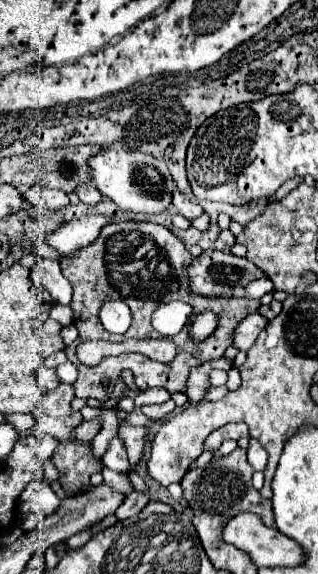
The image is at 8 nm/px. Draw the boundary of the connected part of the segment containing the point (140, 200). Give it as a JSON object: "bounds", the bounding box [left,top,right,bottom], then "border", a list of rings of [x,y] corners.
{"bounds":[89,144,175,214],"border":[[[111,144],[93,160],[89,160],[93,180],[99,192],[113,200],[121,210],[131,210],[135,214],[159,214],[171,206],[171,192],[175,182],[165,166],[165,162],[143,152],[127,152],[119,144]]]}

